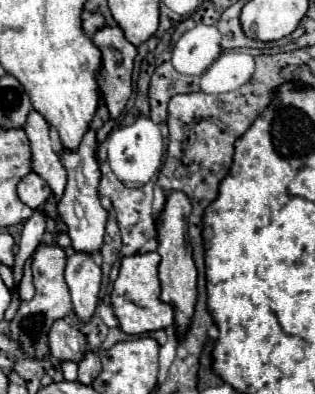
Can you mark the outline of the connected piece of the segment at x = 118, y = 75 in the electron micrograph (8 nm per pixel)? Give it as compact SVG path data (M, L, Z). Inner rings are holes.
M103 27L101 31L97 31L97 35L93 35L93 43L95 47L101 51L103 55L103 65L101 65L101 75L99 75L99 83L101 83L101 93L105 99L105 105L109 109L109 121L105 121L99 129L97 129L97 143L103 143L109 135L109 131L113 129L117 117L121 115L121 111L127 105L127 99L131 97L133 85L131 85L131 73L133 73L133 61L137 55L137 47L133 43L129 43L123 35L121 27Z

